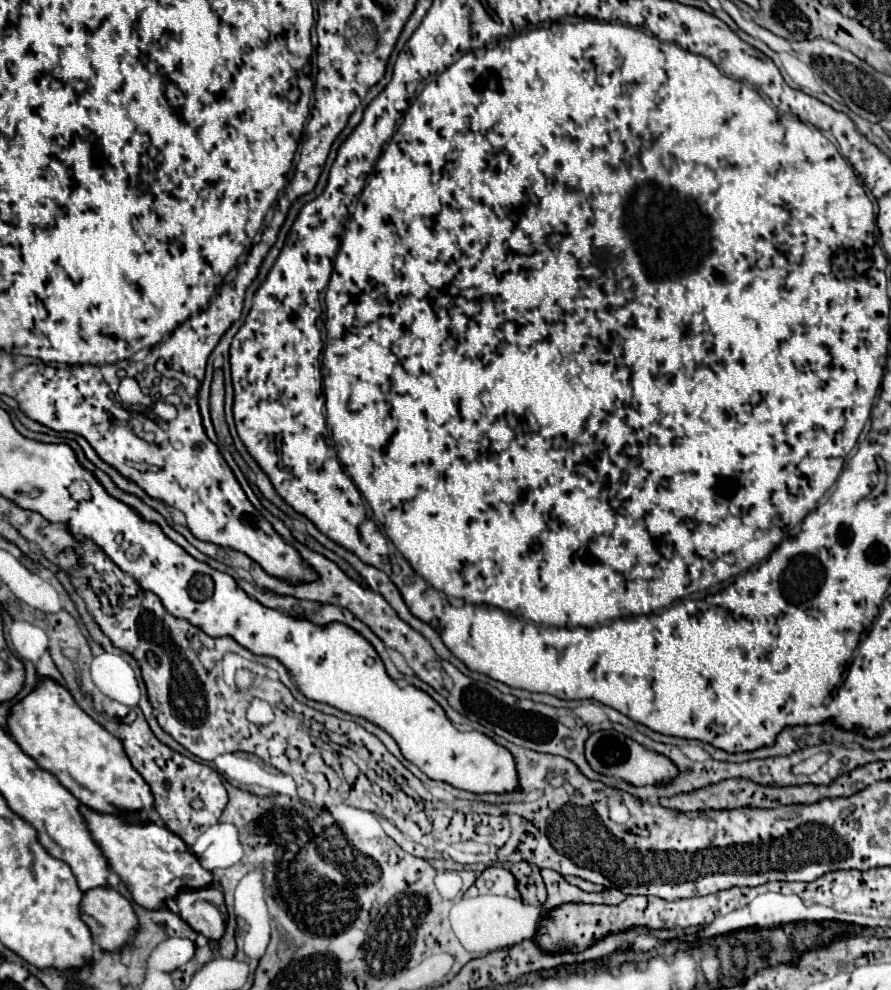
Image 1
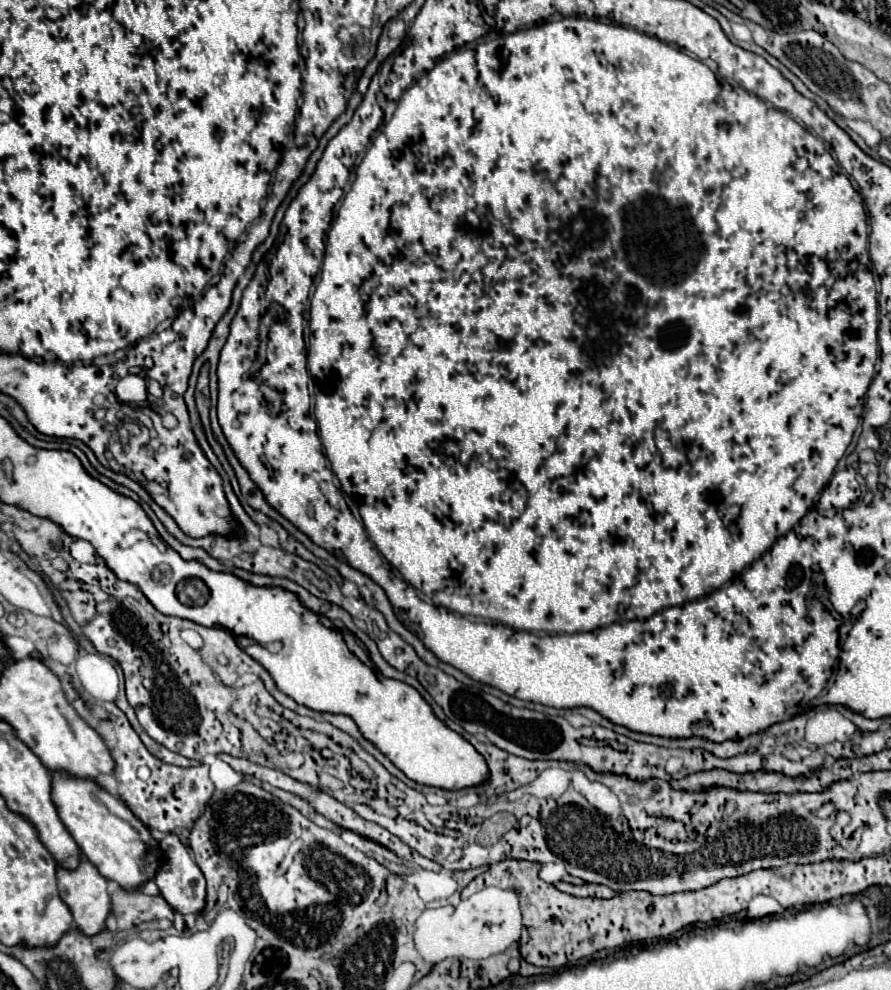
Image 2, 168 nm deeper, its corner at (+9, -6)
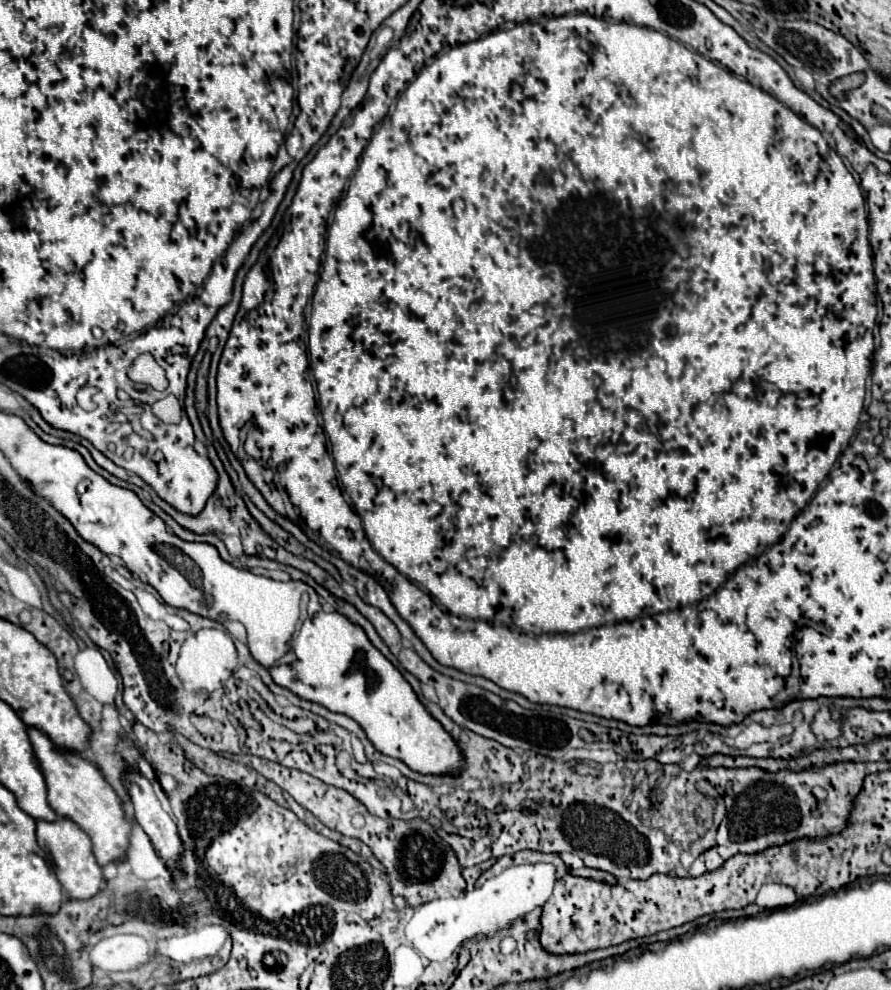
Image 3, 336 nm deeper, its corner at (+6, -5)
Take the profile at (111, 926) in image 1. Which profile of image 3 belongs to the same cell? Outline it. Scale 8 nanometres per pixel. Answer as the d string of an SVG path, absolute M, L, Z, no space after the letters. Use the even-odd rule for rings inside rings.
M57 817L55 821L37 819L37 843L53 859L53 871L63 887L65 897L71 899L91 899L103 887L103 873L93 855L91 839L79 825L75 825L69 817Z

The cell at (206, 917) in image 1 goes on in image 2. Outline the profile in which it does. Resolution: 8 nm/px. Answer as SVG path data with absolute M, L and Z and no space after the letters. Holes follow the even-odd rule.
M168 834L160 842L160 848L166 854L166 864L156 872L156 878L154 878L160 888L160 896L170 904L170 908L176 914L182 914L182 916L202 914L206 908L206 880L200 868L196 866L196 862L192 860L188 846L184 846L176 834Z

